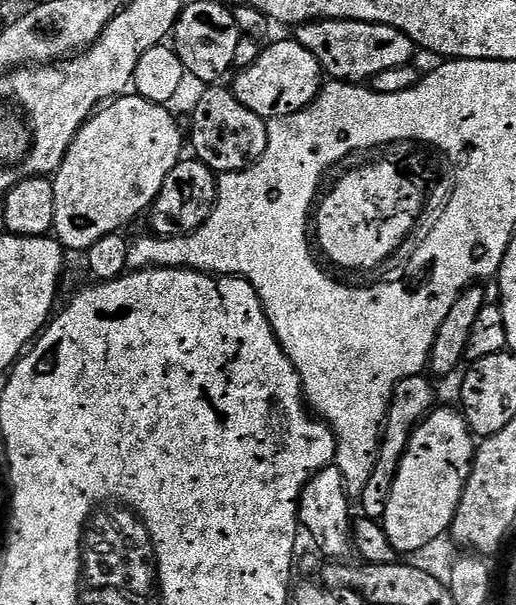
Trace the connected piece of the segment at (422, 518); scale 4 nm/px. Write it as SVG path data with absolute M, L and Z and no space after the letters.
M437 406L417 425L398 465L394 485L384 503L382 520L386 537L390 537L390 545L394 545L398 553L420 551L435 539L449 534L452 518L472 472L477 444L463 414L452 407Z

